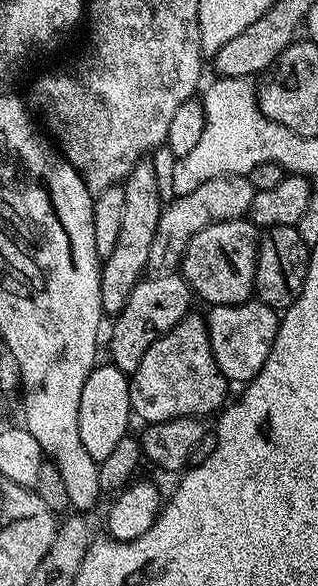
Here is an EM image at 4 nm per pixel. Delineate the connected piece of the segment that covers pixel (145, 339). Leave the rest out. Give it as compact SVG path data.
M149 274L142 278L131 290L131 298L127 298L127 306L112 321L113 333L109 336L108 359L126 374L131 374L143 362L143 354L163 334L190 315L189 303L194 303L193 289L180 274Z

